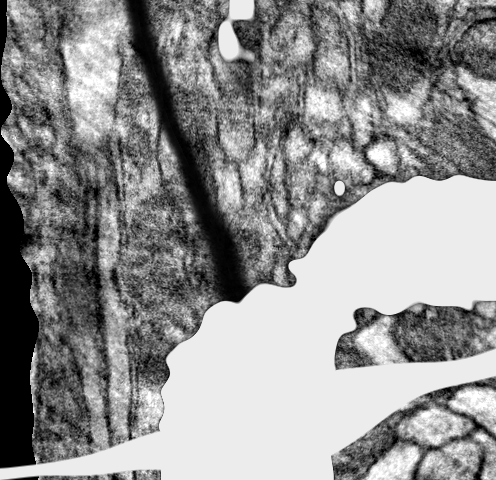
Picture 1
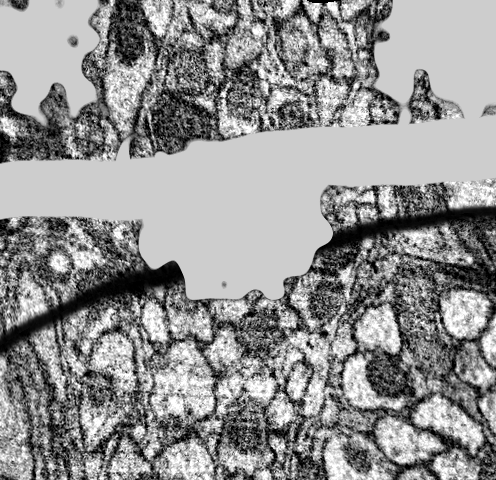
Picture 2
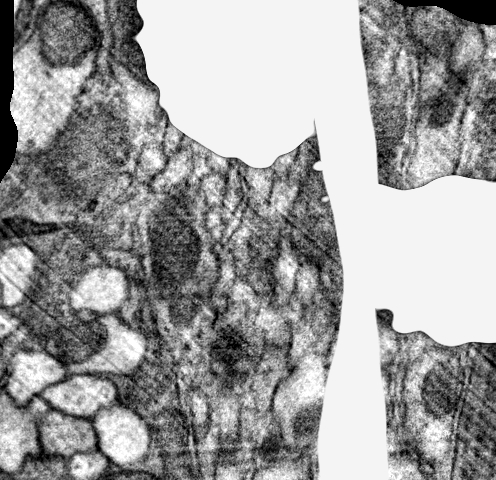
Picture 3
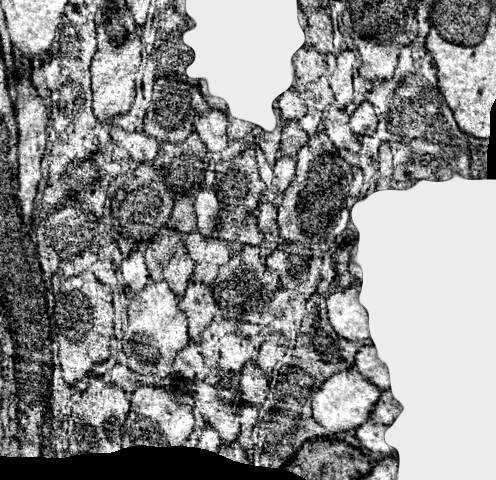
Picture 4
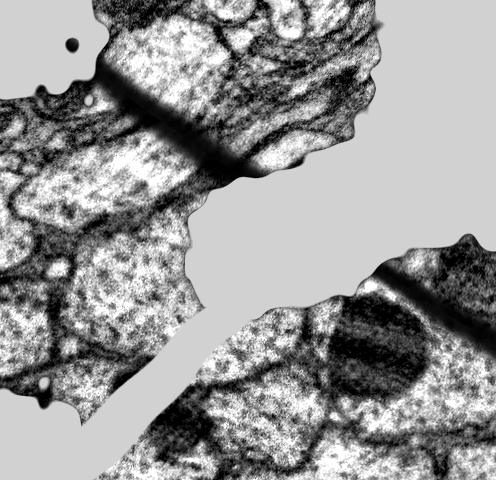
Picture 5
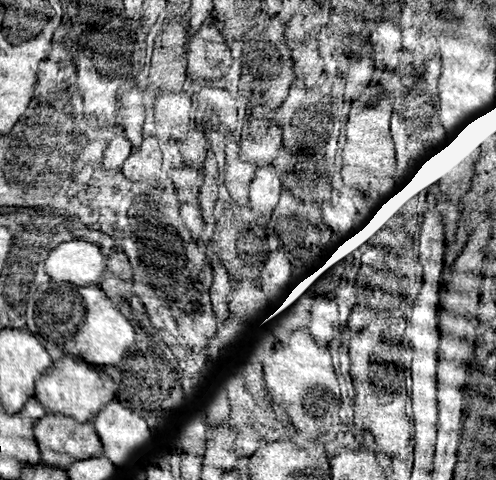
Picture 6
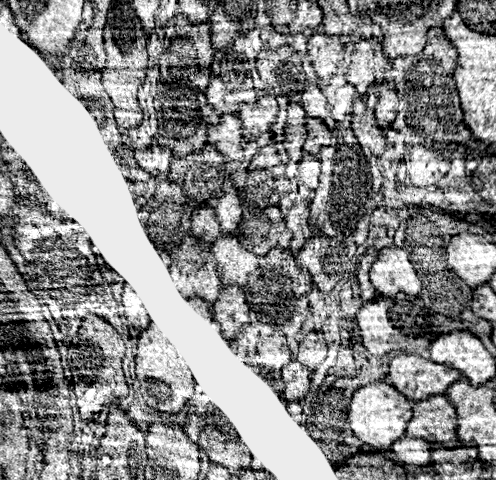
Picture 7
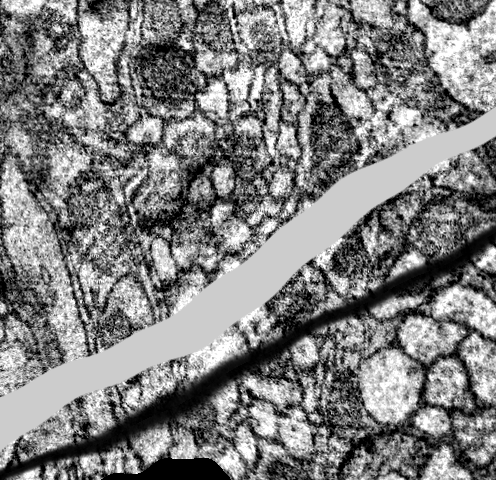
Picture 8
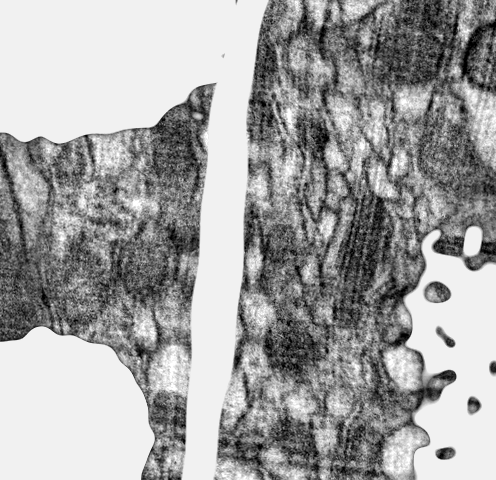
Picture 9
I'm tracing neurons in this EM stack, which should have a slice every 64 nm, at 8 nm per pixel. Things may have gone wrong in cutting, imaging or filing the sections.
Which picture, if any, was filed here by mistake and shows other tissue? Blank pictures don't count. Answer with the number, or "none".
5

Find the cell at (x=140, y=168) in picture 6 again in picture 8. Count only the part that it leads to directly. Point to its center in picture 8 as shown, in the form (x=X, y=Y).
(x=355, y=104)

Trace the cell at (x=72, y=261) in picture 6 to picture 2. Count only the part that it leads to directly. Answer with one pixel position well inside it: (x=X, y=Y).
(x=379, y=327)

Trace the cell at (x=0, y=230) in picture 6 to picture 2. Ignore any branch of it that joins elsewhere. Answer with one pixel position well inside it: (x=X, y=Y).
(x=465, y=312)

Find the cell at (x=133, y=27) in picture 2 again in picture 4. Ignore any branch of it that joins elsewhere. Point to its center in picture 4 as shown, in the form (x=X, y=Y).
(x=118, y=58)

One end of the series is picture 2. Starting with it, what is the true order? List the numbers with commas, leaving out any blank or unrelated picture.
2, 8, 7, 9, 4, 3, 1, 6

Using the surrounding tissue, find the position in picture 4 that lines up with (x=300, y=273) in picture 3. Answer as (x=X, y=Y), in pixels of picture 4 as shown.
(x=193, y=214)

